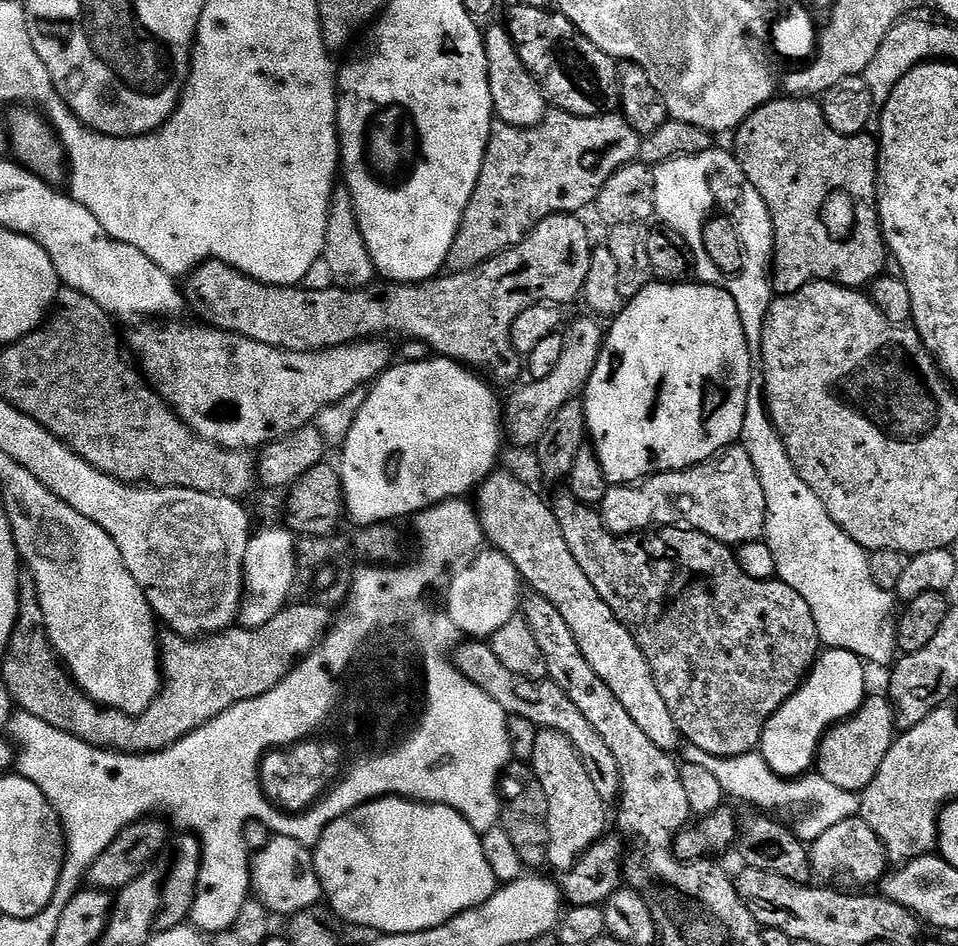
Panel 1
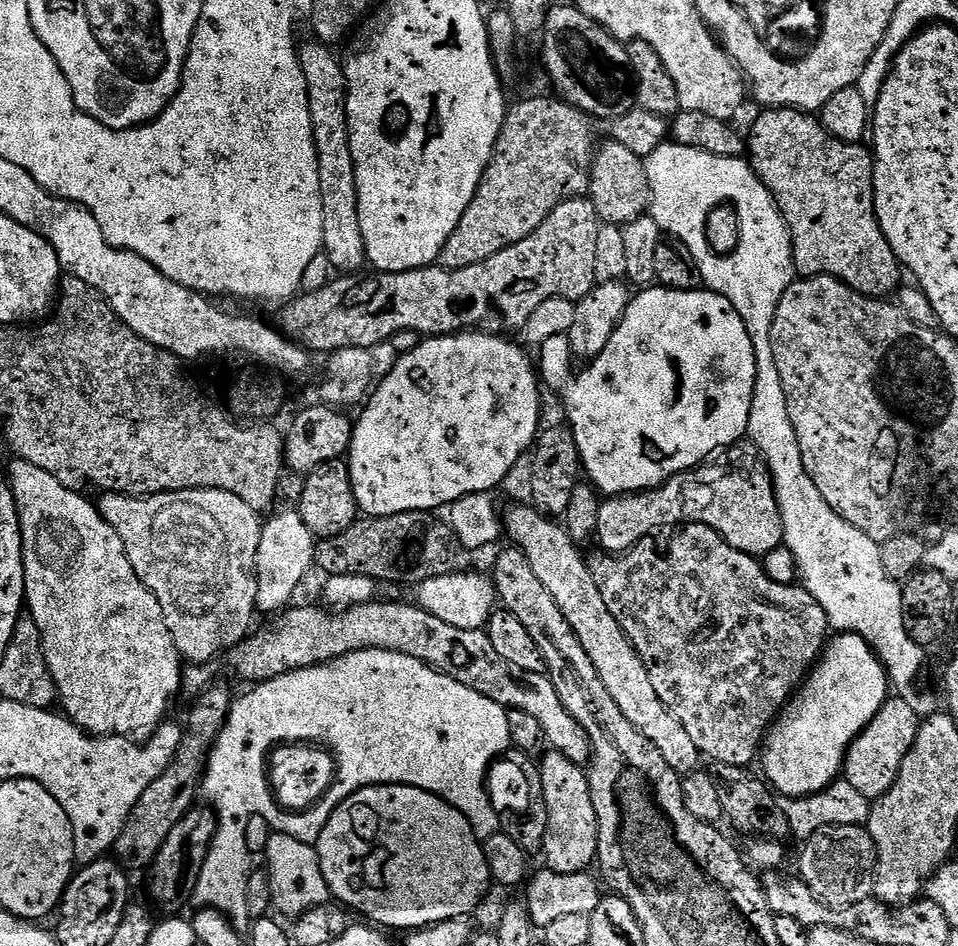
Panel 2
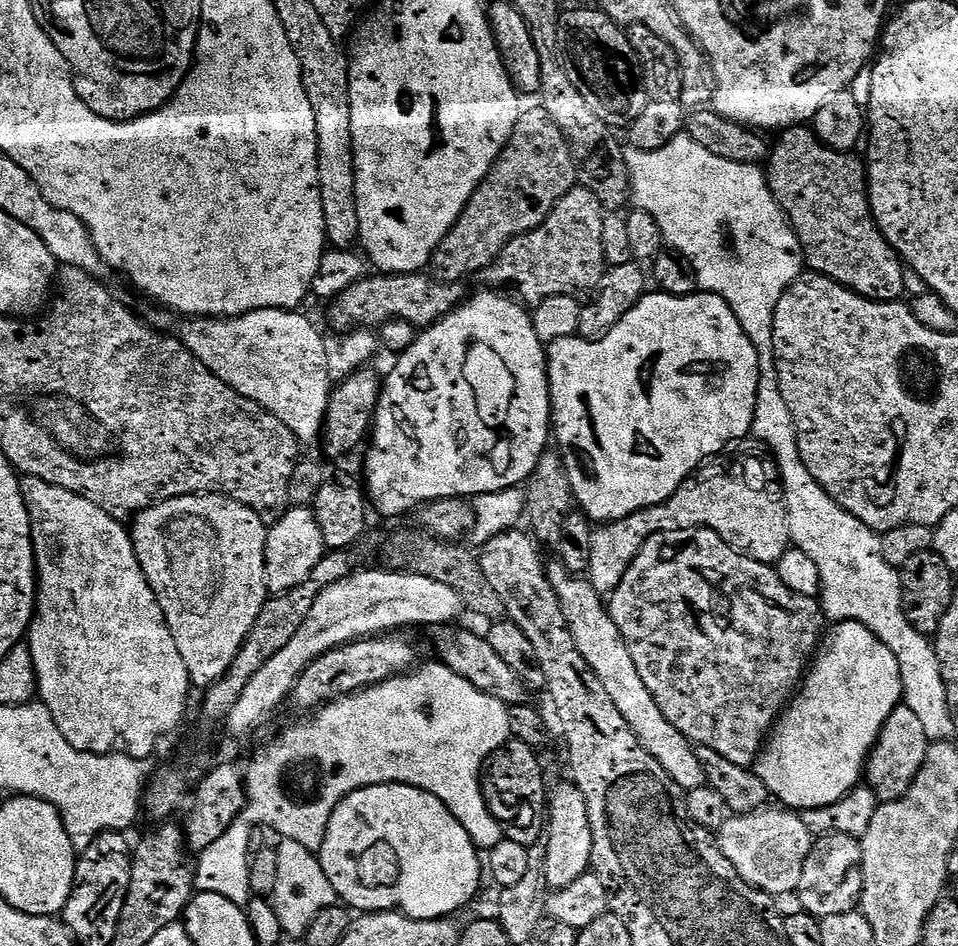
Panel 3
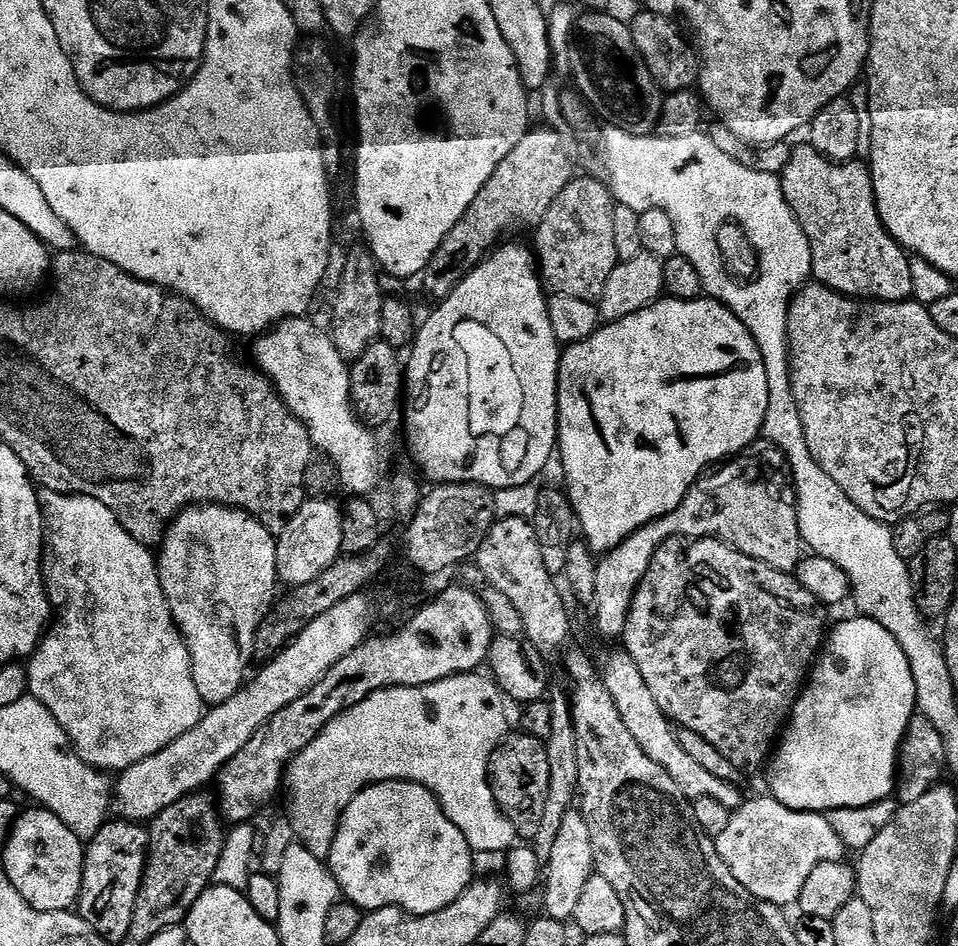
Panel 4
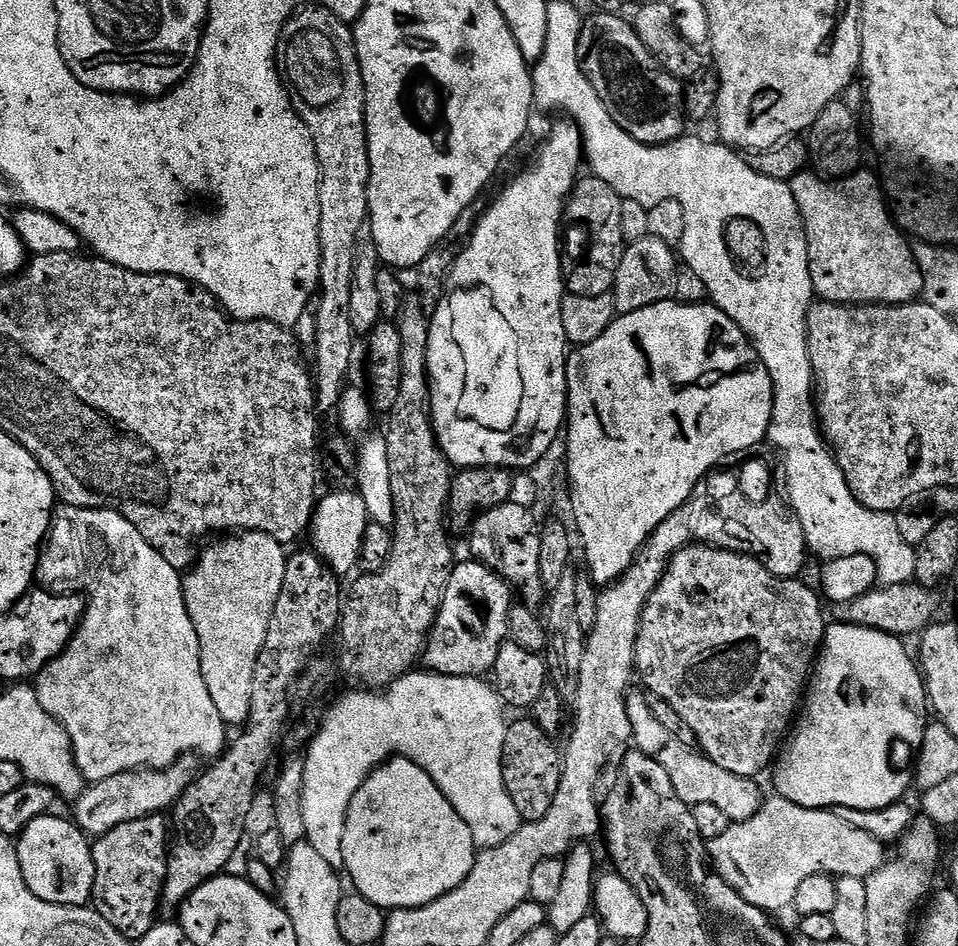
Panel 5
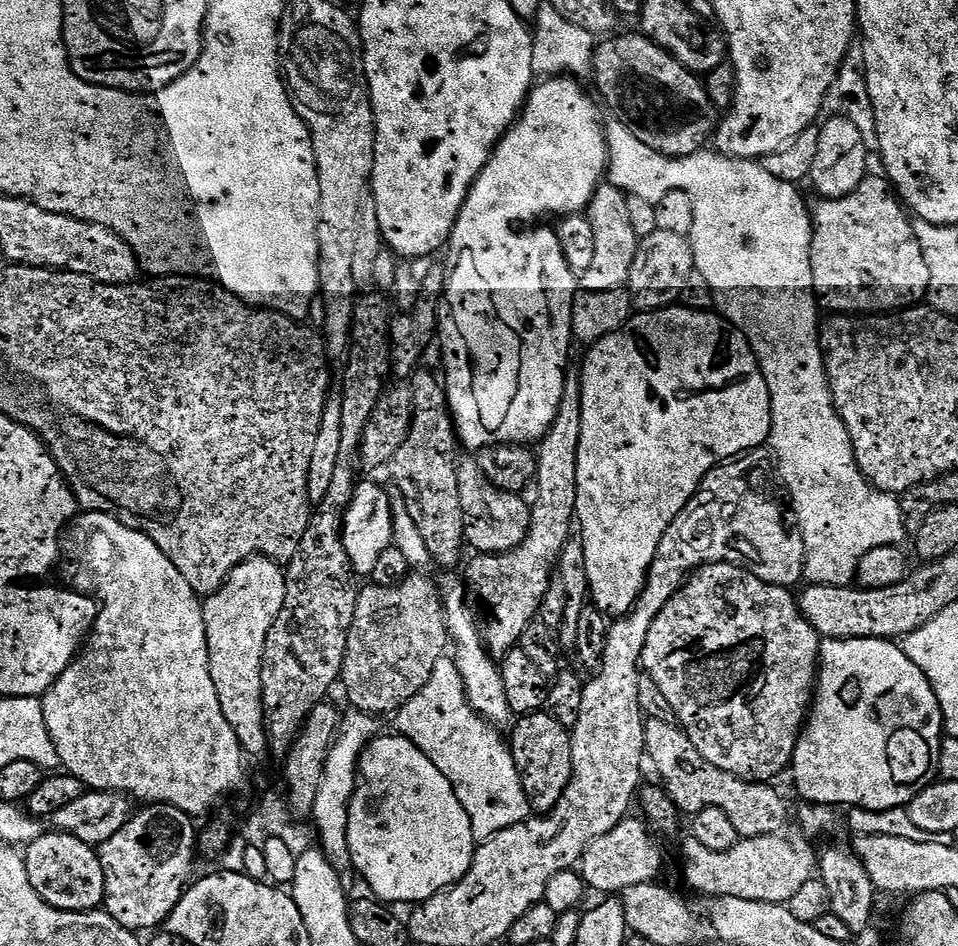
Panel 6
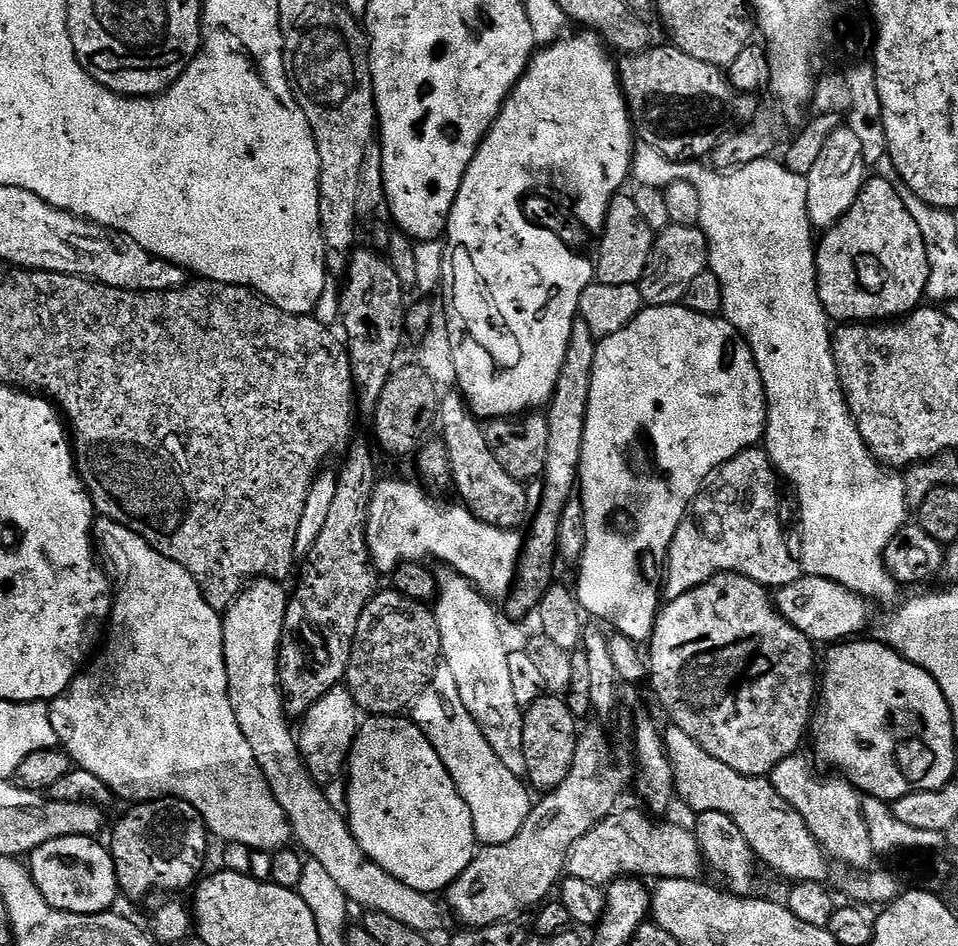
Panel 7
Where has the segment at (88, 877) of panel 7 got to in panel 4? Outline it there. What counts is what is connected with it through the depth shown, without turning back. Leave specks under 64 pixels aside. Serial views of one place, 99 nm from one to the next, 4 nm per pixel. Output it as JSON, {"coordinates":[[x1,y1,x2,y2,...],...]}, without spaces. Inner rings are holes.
{"coordinates":[[32,806,32,809,21,811,20,817,16,819,16,825,8,835,8,841,2,846,4,860,2,866,18,894,34,906,34,910,43,912,66,912,77,907,82,890,82,870,84,869,85,841,80,840,67,828,53,812,47,808]]}

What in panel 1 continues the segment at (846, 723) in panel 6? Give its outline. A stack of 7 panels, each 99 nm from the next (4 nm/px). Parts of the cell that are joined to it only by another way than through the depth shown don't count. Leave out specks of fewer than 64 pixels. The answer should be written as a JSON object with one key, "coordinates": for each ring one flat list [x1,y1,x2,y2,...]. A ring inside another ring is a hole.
{"coordinates":[[829,648,821,651,796,693,769,718,762,730,758,752,774,774,799,778,815,765,820,739,828,733,829,728,850,719,864,705,869,691,864,668,865,661,850,650]]}

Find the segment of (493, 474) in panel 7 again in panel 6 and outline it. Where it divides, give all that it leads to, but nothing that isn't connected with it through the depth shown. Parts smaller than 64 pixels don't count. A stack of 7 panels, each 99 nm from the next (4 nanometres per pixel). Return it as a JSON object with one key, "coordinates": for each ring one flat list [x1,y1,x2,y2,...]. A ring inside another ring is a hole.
{"coordinates":[[461,459,456,465,458,470,458,498,462,498,462,510,464,511,464,539,469,545,476,547,475,551,480,554,503,554,511,552,518,547,528,536,532,528,532,509,529,501,524,501,523,495,515,492,504,492,495,488,486,478,486,474,480,469,479,459]]}

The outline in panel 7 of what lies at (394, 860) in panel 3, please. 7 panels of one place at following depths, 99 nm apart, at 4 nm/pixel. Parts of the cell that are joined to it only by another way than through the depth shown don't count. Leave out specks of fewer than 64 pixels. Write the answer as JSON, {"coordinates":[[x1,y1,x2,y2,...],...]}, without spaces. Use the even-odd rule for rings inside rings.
{"coordinates":[[403,715,374,716,361,723,346,765,346,819,364,853,410,890,443,893,478,855,470,806,442,766,438,750,417,724]]}

